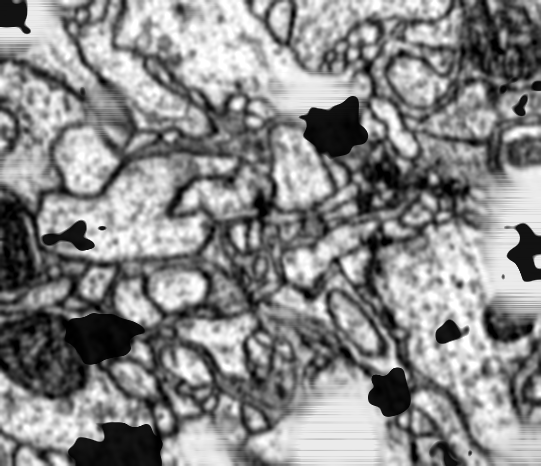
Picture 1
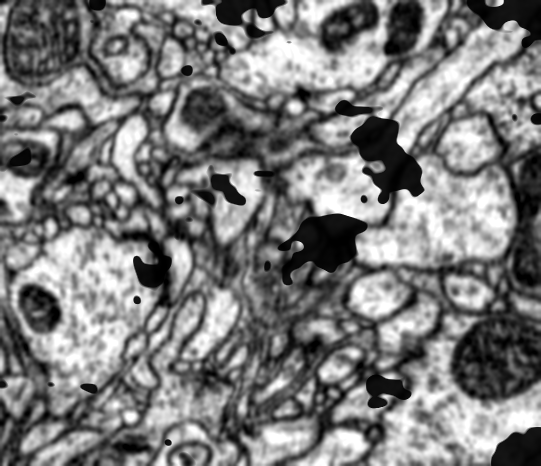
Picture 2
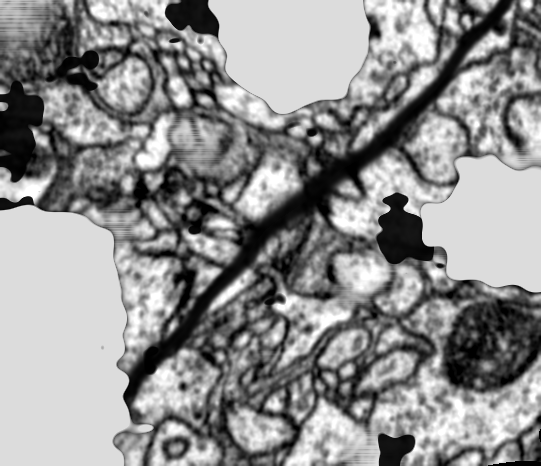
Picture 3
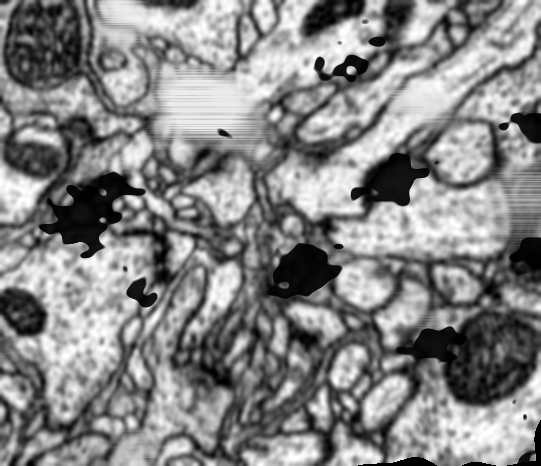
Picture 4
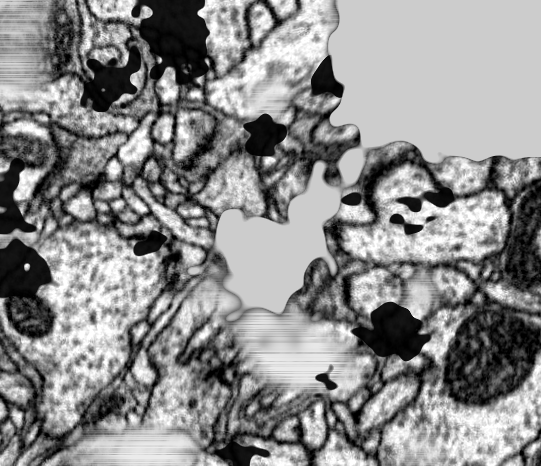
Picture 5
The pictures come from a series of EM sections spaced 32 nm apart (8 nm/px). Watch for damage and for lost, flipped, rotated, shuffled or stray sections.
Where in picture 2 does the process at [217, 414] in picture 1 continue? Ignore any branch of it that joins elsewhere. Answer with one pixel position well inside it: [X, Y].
[306, 395]

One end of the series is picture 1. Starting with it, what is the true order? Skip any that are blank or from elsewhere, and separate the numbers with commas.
1, 3, 5, 4, 2

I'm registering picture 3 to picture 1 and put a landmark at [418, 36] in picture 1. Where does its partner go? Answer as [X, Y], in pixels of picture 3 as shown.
[117, 40]

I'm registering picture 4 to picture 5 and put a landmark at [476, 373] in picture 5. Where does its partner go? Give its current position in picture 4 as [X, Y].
[480, 374]

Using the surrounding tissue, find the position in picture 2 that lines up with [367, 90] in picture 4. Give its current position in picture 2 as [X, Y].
[383, 97]

